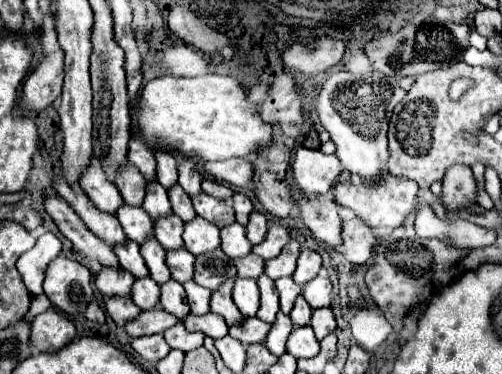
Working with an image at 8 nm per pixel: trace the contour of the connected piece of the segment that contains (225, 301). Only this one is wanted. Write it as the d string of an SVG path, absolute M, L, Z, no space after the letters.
M228 279L228 283L224 283L224 287L220 287L220 291L214 291L214 295L210 299L210 311L222 315L228 327L242 321L242 313L238 311L236 303L232 299L232 287L234 287L234 281Z

